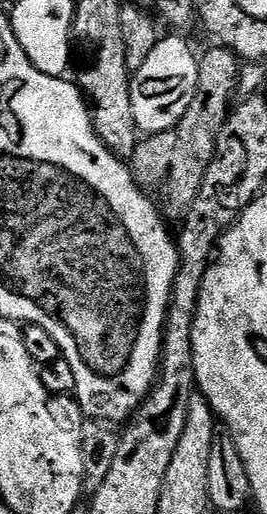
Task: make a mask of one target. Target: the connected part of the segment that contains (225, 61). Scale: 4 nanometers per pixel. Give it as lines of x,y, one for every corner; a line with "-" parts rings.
211,48
199,58
198,87
194,99
190,99
190,107
186,107
186,115
182,115
174,127
161,133
147,134
137,141
130,159
131,171
140,188
159,202
169,218
183,219
190,211
190,203
194,203
198,187
202,187
206,167
210,167
214,159
216,132
226,123
236,97
242,64
240,58
229,49

